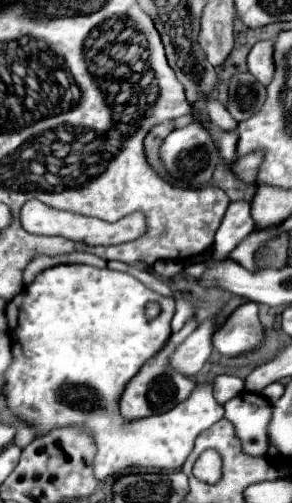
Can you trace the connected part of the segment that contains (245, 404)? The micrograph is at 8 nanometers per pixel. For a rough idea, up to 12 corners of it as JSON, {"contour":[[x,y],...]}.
{"contour":[[241,393],[223,405],[243,453],[267,455],[271,403]]}

